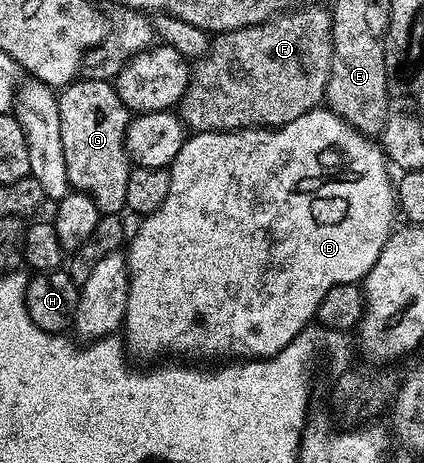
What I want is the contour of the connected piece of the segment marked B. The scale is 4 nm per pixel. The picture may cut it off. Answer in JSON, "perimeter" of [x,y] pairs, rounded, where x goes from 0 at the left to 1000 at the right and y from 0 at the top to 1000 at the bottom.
{"perimeter":[[[757,229],[757,231],[752,231],[752,233],[736,233],[736,235],[733,235],[733,238],[731,238],[731,240],[729,240],[729,242],[724,242],[724,244],[722,244],[722,246],[712,246],[712,255],[693,255],[693,263],[684,263],[684,266],[682,266],[682,268],[667,268],[667,270],[665,270],[665,274],[663,274],[663,276],[573,276],[573,279],[571,279],[571,281],[568,281],[568,283],[566,283],[566,285],[465,285],[465,287],[460,287],[460,289],[453,289],[453,292],[446,292],[446,294],[443,294],[443,296],[441,296],[441,300],[436,300],[436,305],[434,305],[434,313],[432,313],[432,315],[429,315],[429,324],[420,324],[420,341],[417,341],[417,343],[415,343],[415,348],[413,348],[413,350],[410,350],[410,352],[408,352],[408,354],[403,354],[403,356],[401,356],[401,369],[403,369],[403,374],[406,374],[406,382],[403,382],[403,384],[401,384],[401,419],[392,419],[392,436],[382,436],[382,445],[373,445],[373,454],[363,454],[363,462],[354,462],[354,464],[351,464],[351,467],[342,467],[342,469],[337,469],[337,473],[333,473],[333,475],[330,475],[330,477],[328,477],[328,482],[323,482],[323,484],[330,484],[330,486],[325,486],[325,488],[323,488],[323,492],[321,492],[321,503],[316,503],[316,505],[314,505],[314,510],[311,510],[311,503],[309,503],[309,510],[307,510],[307,516],[304,516],[304,518],[302,518],[302,521],[300,521],[300,527],[297,527],[297,551],[300,551],[300,557],[302,557],[302,650],[300,650],[300,652],[297,652],[297,678],[295,678],[295,680],[292,680],[292,698],[290,698],[290,702],[288,702],[288,732],[290,732],[290,737],[292,737],[292,741],[295,741],[295,745],[297,745],[297,752],[300,752],[300,758],[302,758],[302,760],[304,760],[304,762],[309,762],[309,767],[311,767],[311,769],[314,769],[314,771],[321,771],[321,769],[377,769],[377,771],[368,771],[368,773],[387,773],[387,771],[394,771],[394,769],[387,769],[387,767],[392,767],[392,765],[394,765],[394,760],[399,760],[399,765],[401,765],[401,767],[406,767],[406,769],[399,769],[399,771],[406,771],[406,773],[443,773],[443,771],[434,771],[434,769],[528,769],[528,771],[519,771],[519,773],[564,773],[564,775],[566,775],[566,778],[623,778],[623,775],[625,775],[625,773],[630,773],[630,769],[644,769],[644,767],[646,767],[646,765],[656,765],[656,756],[665,756],[665,747],[675,747],[675,745],[677,745],[677,743],[679,743],[679,741],[684,741],[684,739],[686,739],[686,734],[691,734],[691,732],[693,732],[693,730],[696,730],[696,726],[700,726],[700,721],[705,721],[705,717],[710,717],[710,715],[712,715],[712,713],[715,713],[715,708],[722,708],[722,706],[726,706],[726,702],[729,702],[729,700],[733,700],[733,698],[738,698],[738,693],[743,693],[743,689],[745,689],[745,672],[748,672],[748,670],[750,670],[750,652],[759,652],[759,641],[764,641],[764,637],[769,637],[769,635],[771,635],[771,633],[774,633],[774,631],[776,631],[776,629],[778,629],[778,626],[781,626],[781,624],[783,624],[783,620],[785,620],[785,618],[807,618],[807,616],[809,616],[809,613],[849,613],[849,611],[851,611],[851,607],[856,607],[856,603],[858,603],[858,598],[861,598],[861,596],[866,596],[866,594],[868,594],[868,585],[870,585],[870,583],[873,583],[873,581],[875,581],[875,579],[877,579],[877,577],[880,577],[880,575],[882,575],[882,566],[892,566],[892,549],[901,549],[901,531],[910,531],[910,523],[913,523],[913,521],[915,521],[915,514],[917,514],[917,510],[922,510],[922,508],[925,508],[925,503],[927,503],[927,499],[929,499],[929,482],[927,482],[927,484],[925,484],[925,464],[929,464],[929,462],[932,462],[932,464],[936,464],[936,458],[939,458],[939,443],[936,443],[936,438],[934,438],[934,408],[932,408],[932,404],[929,404],[929,380],[927,380],[927,389],[925,389],[925,380],[922,380],[922,376],[920,376],[920,374],[915,374],[915,369],[920,369],[920,356],[917,356],[917,352],[915,352],[915,348],[913,348],[913,343],[910,343],[910,339],[908,339],[908,333],[906,333],[906,322],[903,322],[903,320],[899,320],[899,317],[896,317],[896,313],[894,313],[894,309],[889,309],[889,305],[887,305],[887,302],[884,302],[884,300],[877,300],[877,298],[870,298],[870,296],[866,296],[866,294],[856,294],[856,292],[854,292],[854,287],[851,287],[851,285],[847,285],[847,281],[842,281],[842,276],[837,276],[837,274],[835,274],[835,272],[825,272],[825,270],[823,270],[823,268],[821,268],[821,266],[816,266],[816,263],[814,263],[814,259],[809,259],[809,255],[804,255],[804,253],[802,253],[802,251],[800,251],[800,248],[797,248],[797,246],[788,246],[788,244],[785,244],[785,242],[783,242],[783,240],[781,240],[781,238],[776,238],[776,235],[774,235],[774,233],[771,233],[771,231],[764,231],[764,229]]]}

